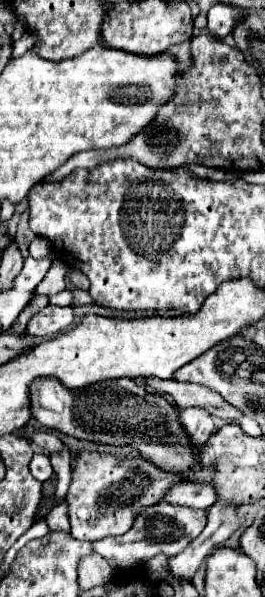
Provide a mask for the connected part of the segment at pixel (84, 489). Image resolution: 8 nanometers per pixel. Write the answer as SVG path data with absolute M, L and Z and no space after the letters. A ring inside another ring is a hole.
M81 449L75 453L71 485L69 485L69 491L65 497L67 507L69 507L67 515L71 521L71 535L75 539L101 539L103 535L123 535L131 529L131 525L139 513L143 513L149 505L159 503L167 495L167 491L175 483L181 483L181 481L187 481L187 477L181 473L167 473L141 455L121 459L111 453L97 453L97 451L93 453L89 449Z

